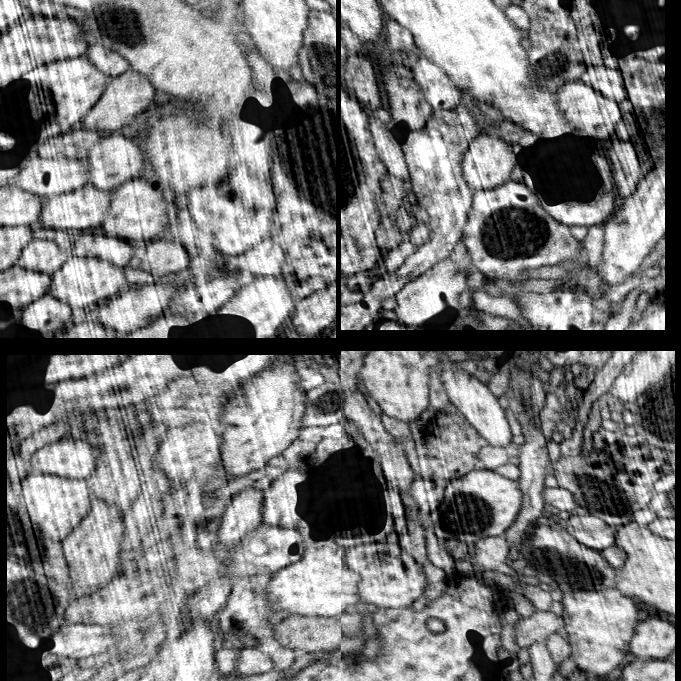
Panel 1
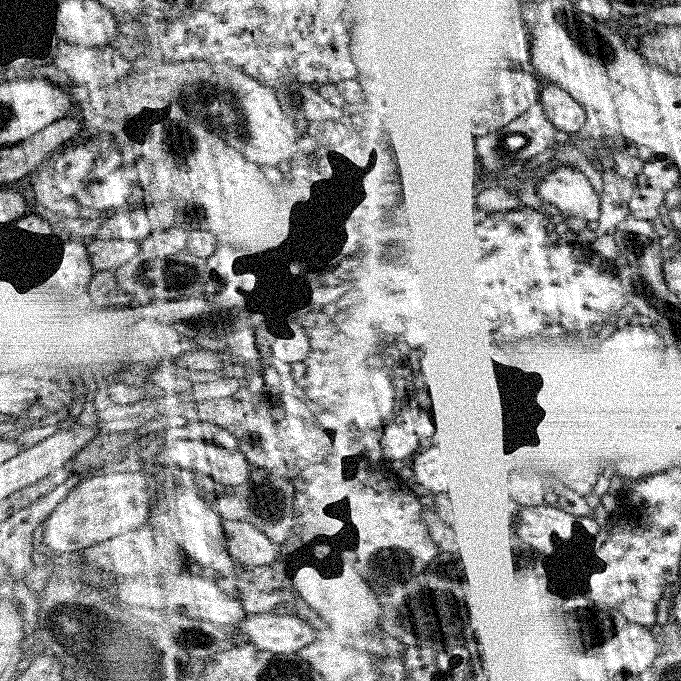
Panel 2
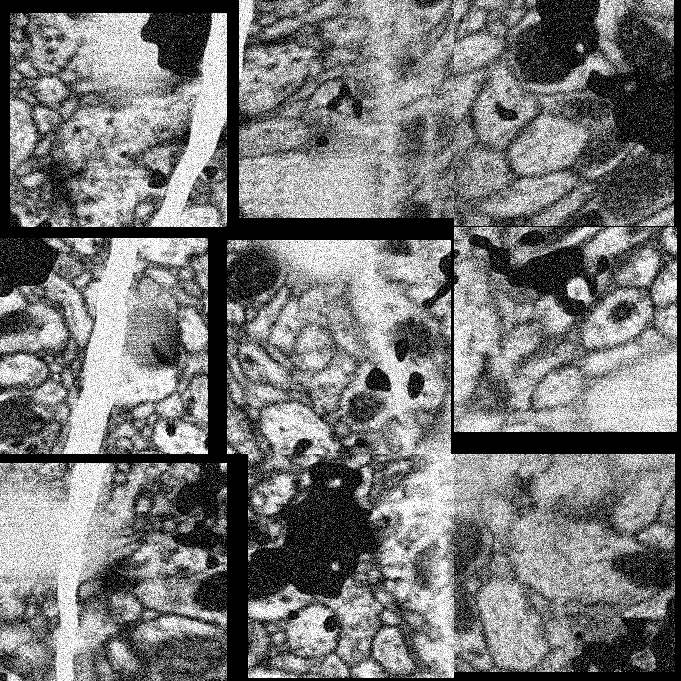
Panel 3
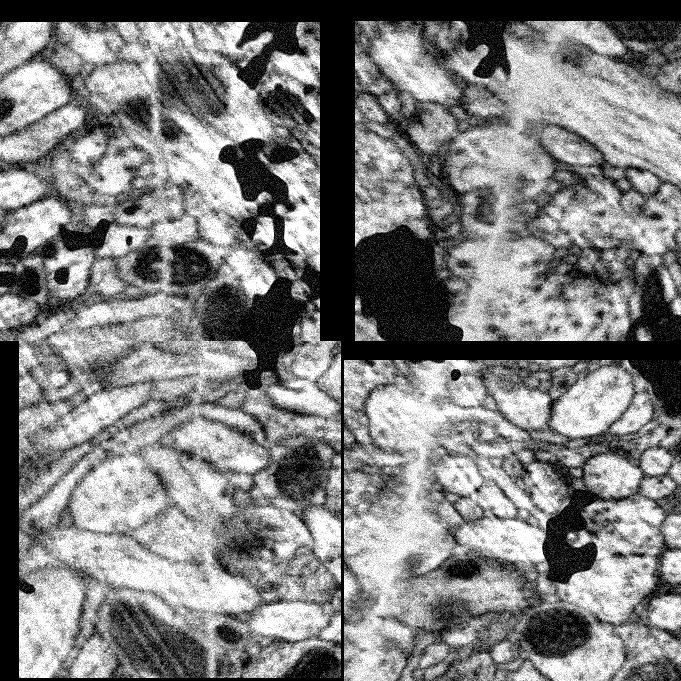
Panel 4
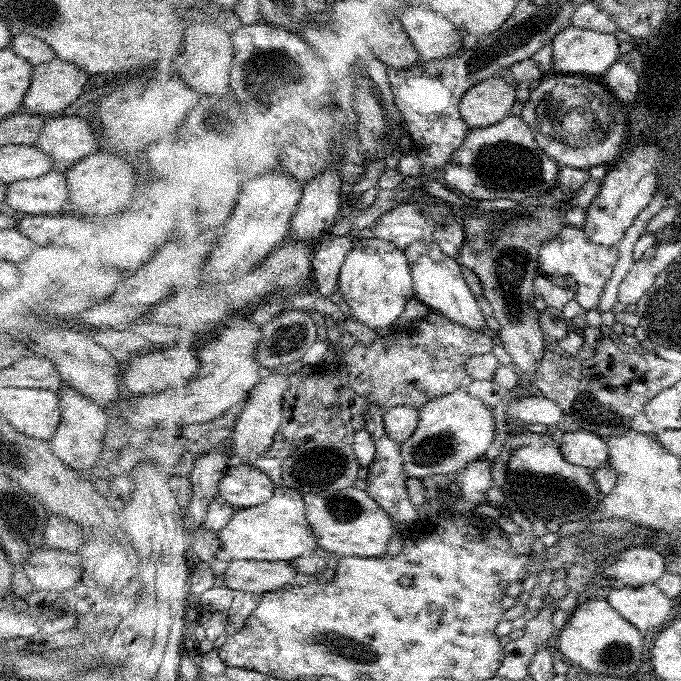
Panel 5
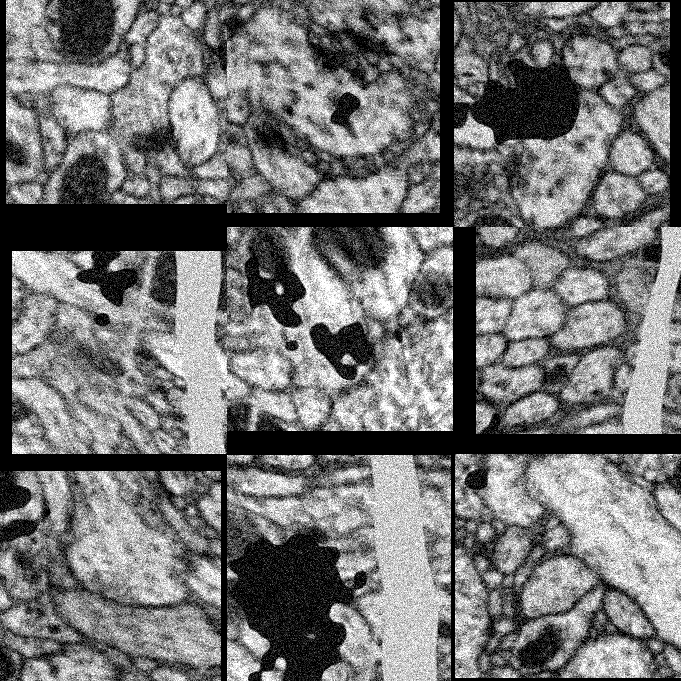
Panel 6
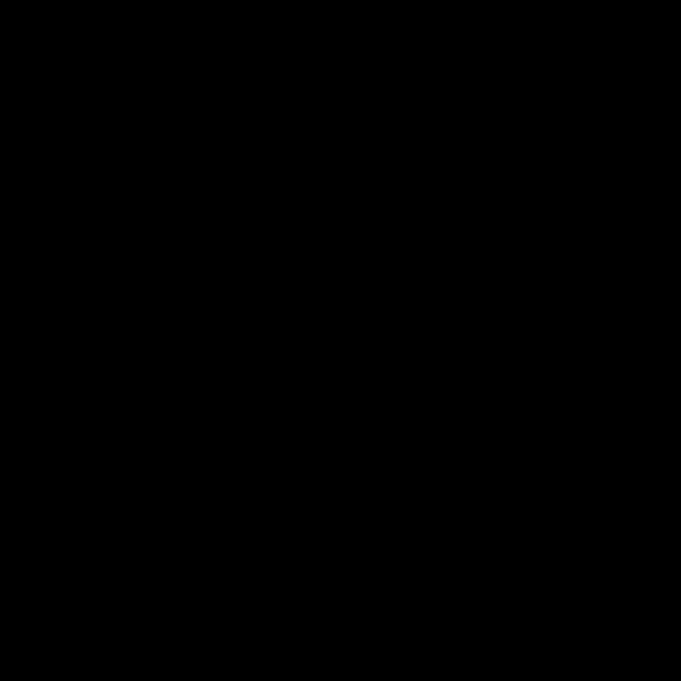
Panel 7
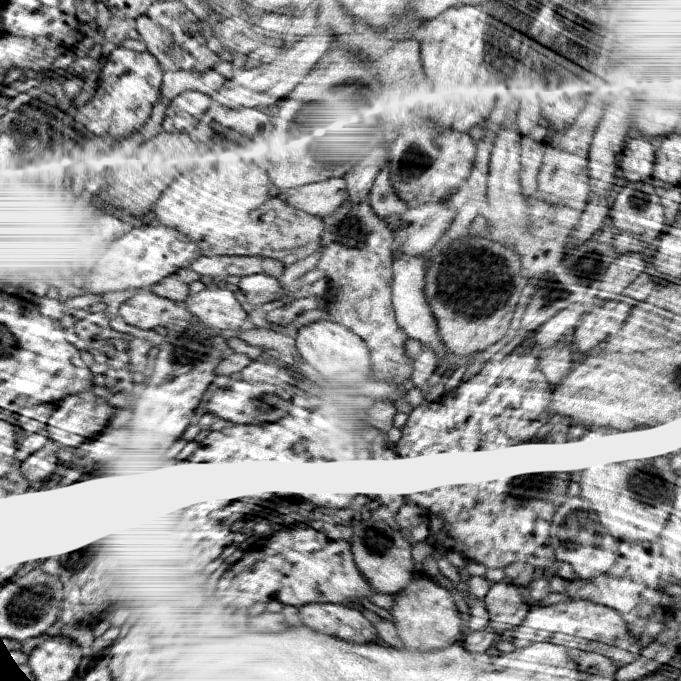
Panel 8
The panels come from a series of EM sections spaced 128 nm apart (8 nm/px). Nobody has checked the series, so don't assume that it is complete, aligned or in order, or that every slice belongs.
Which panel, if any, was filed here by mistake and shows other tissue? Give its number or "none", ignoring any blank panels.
none

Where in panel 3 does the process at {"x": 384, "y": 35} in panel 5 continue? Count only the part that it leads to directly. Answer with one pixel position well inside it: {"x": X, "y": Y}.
{"x": 388, "y": 648}

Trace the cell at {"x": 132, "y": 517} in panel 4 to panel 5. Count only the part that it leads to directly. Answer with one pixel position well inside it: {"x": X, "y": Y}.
{"x": 33, "y": 410}

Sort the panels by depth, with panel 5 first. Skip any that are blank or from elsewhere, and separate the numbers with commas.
5, 1, 3, 8, 6, 4, 2

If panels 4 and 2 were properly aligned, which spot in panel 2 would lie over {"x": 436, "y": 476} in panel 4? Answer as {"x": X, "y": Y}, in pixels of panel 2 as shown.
{"x": 409, "y": 467}

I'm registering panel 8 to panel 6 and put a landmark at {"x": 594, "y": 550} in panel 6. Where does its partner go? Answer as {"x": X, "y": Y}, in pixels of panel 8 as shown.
{"x": 428, "y": 667}

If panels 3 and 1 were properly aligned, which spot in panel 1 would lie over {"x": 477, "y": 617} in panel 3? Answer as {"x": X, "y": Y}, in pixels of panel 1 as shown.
{"x": 310, "y": 55}

